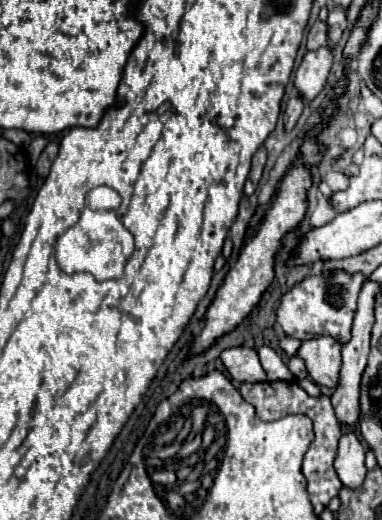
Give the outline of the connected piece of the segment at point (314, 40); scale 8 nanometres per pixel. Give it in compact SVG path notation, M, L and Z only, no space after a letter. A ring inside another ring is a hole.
M317 20L307 36L307 50L317 50L327 44L327 22Z

